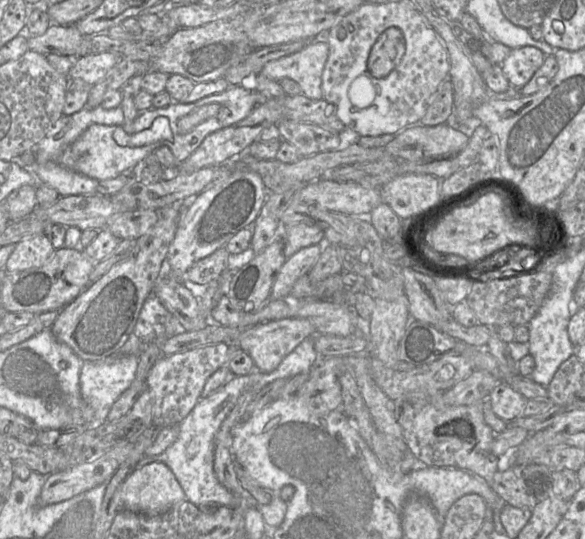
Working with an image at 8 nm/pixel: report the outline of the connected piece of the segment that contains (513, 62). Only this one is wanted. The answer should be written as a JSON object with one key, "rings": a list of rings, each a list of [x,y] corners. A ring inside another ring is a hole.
{"rings":[[[536,47],[511,49],[500,64],[510,86],[521,89],[544,64],[546,55]]]}

